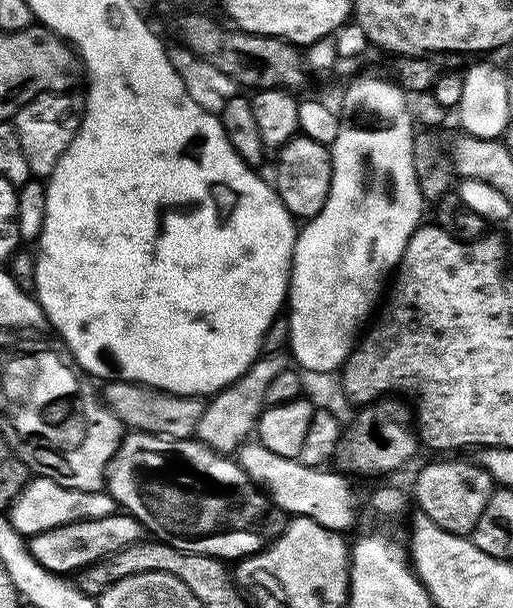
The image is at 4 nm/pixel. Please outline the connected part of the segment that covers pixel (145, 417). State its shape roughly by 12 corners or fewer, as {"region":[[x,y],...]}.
{"region":[[112,378],[102,403],[125,429],[195,437],[206,404]]}

